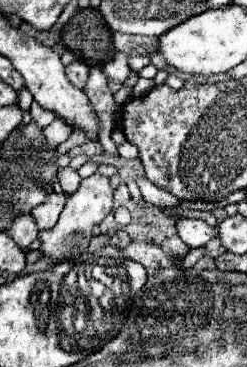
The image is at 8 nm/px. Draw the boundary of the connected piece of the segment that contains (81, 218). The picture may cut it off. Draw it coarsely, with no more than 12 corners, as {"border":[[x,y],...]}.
{"border":[[85,177],[57,225],[39,231],[49,261],[75,259],[113,211],[111,177]]}

